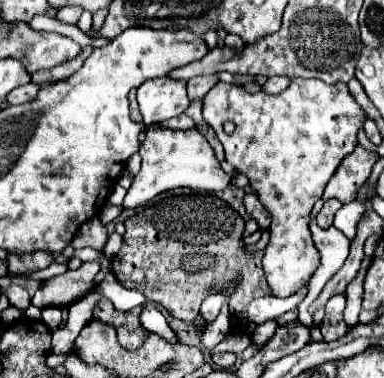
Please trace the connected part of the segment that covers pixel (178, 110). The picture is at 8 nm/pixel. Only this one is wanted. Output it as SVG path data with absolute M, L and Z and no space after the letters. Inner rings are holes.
M159 76L145 80L137 88L137 102L143 114L145 126L169 120L187 110L189 98L183 80L173 80L169 76Z

